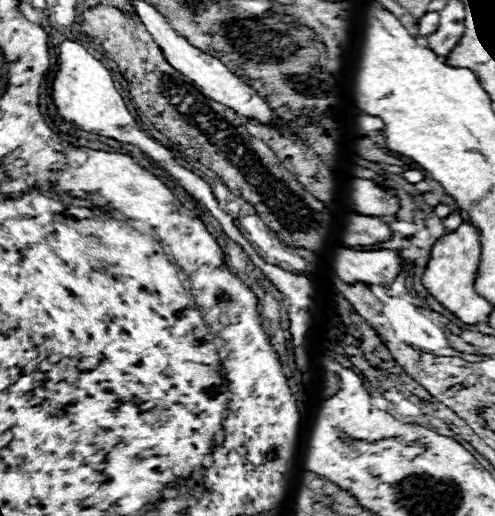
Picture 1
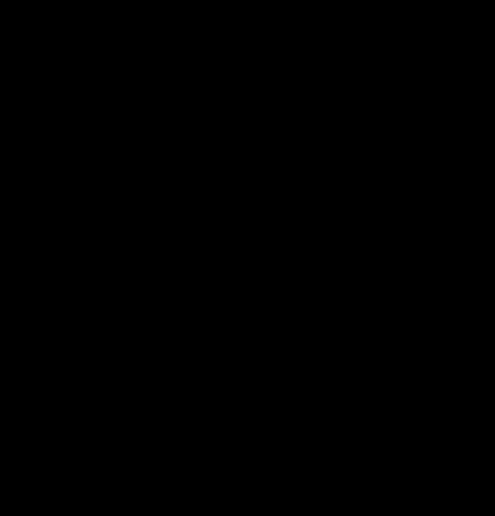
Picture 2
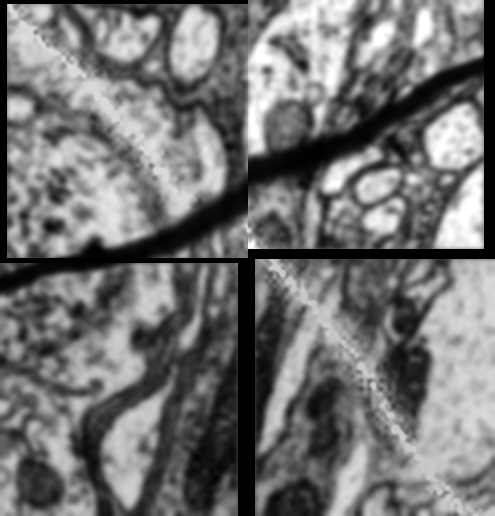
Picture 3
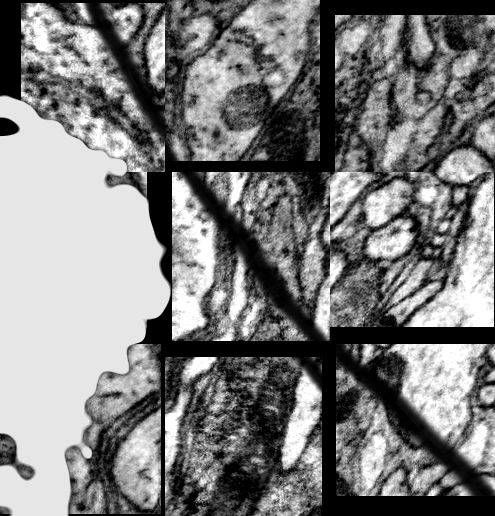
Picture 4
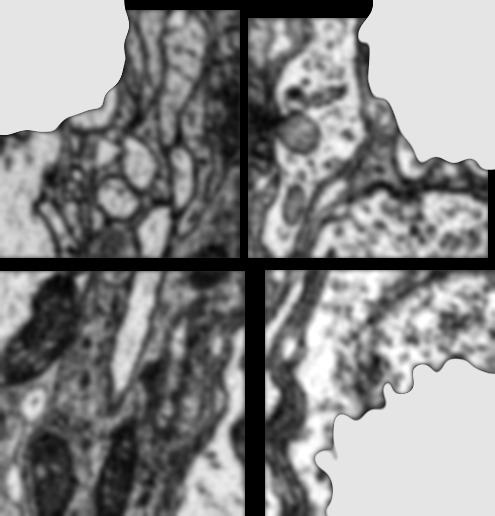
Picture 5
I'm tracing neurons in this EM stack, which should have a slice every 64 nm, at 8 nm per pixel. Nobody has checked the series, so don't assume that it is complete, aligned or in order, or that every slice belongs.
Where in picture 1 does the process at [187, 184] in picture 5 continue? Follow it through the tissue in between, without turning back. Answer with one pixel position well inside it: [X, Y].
[348, 266]

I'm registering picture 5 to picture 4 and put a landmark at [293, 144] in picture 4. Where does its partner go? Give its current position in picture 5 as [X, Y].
[233, 132]

